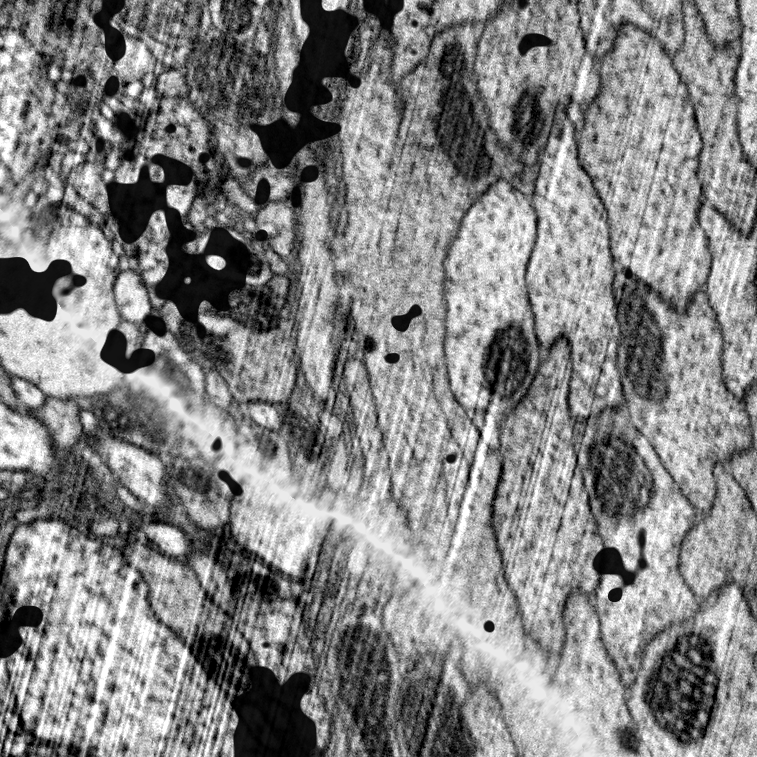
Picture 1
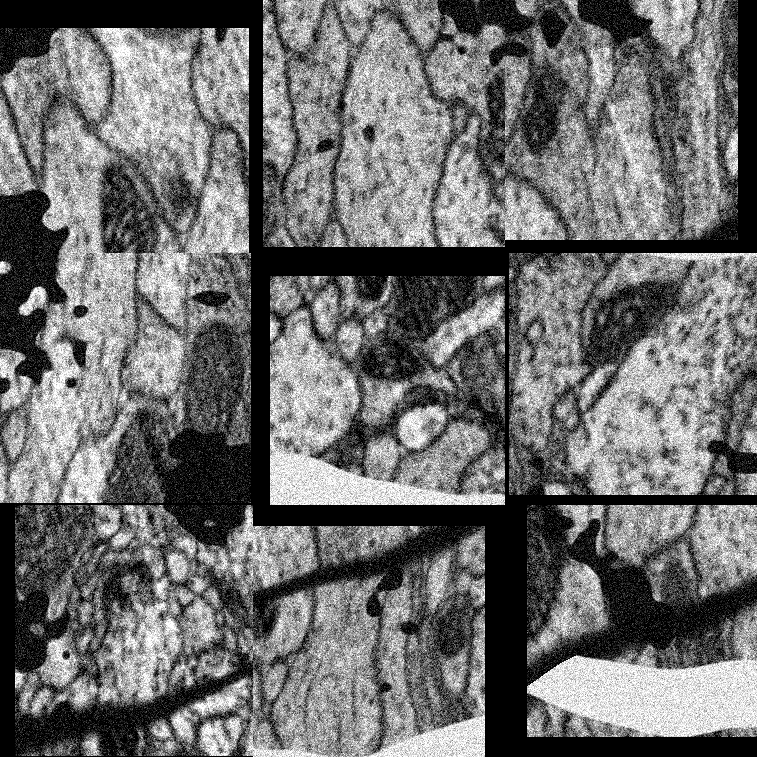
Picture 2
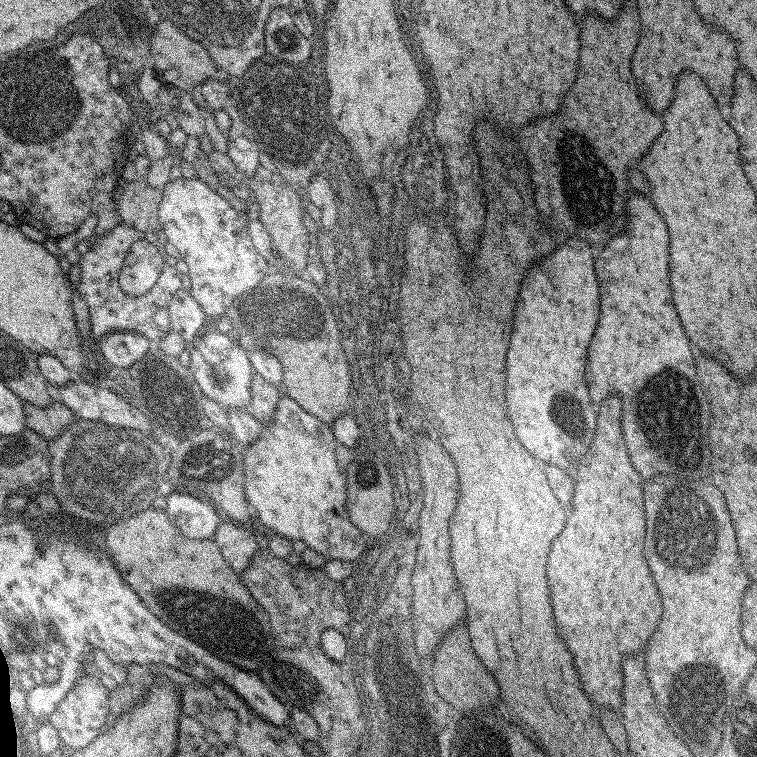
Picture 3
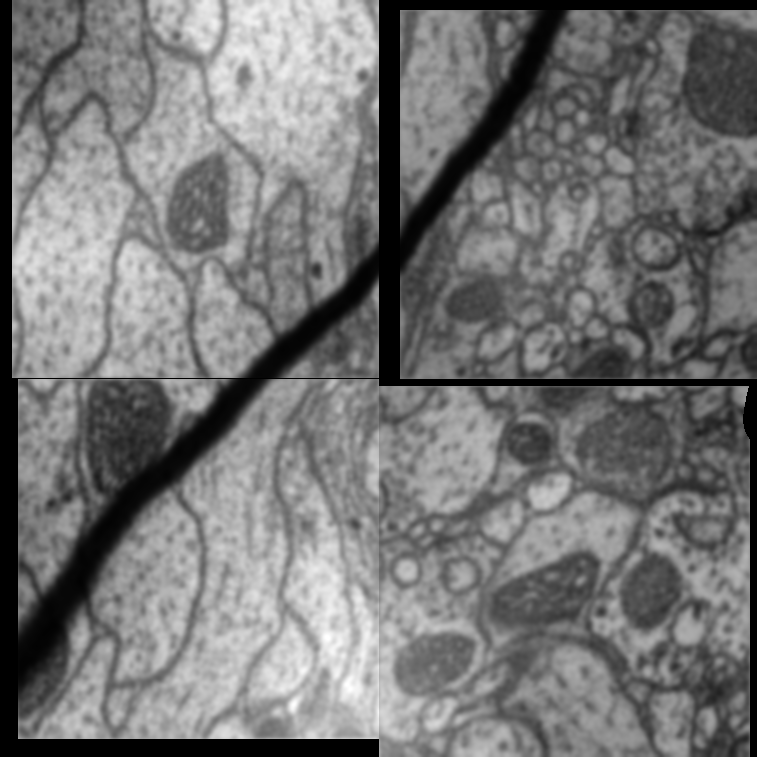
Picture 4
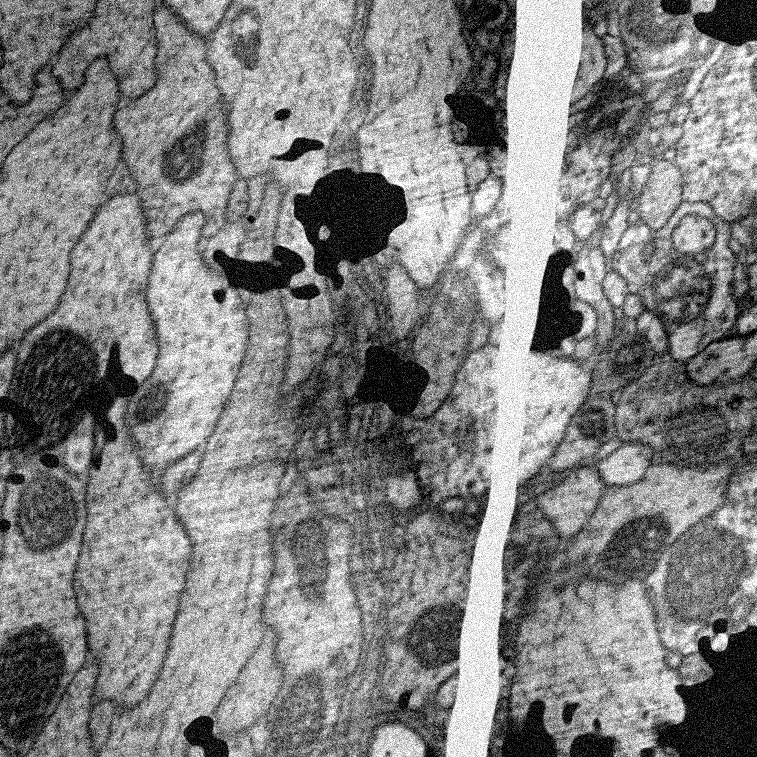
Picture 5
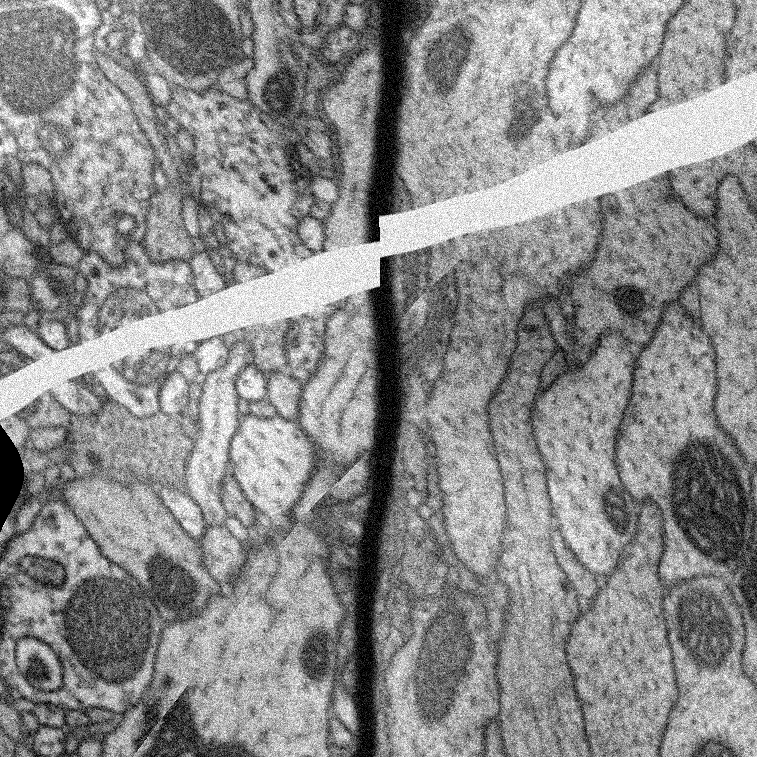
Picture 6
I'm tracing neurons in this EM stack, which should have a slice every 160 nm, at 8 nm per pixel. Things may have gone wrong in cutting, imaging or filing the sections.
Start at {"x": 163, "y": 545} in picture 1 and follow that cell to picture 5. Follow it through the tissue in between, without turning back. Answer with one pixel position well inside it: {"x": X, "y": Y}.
{"x": 623, "y": 468}

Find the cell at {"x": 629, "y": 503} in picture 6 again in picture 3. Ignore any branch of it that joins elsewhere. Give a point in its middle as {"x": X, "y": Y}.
{"x": 557, "y": 308}

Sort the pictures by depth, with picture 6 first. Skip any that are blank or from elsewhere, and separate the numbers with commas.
6, 5, 4, 3, 2, 1

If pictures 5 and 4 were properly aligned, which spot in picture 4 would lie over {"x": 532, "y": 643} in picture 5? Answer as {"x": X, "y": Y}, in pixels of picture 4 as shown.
{"x": 479, "y": 663}

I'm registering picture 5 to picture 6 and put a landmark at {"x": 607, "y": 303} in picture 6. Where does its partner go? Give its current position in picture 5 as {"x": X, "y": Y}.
{"x": 189, "y": 221}

